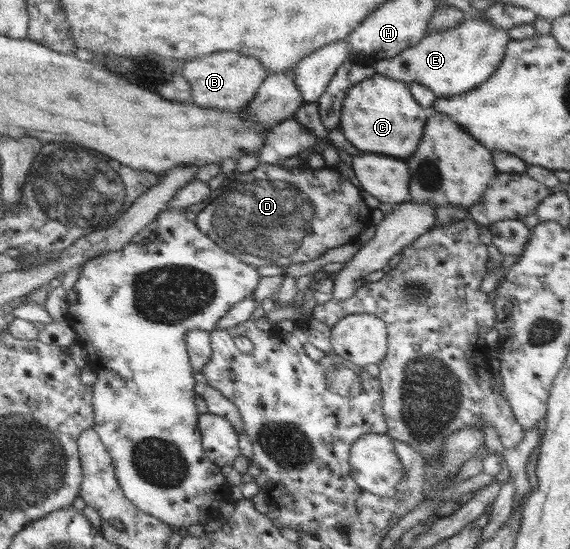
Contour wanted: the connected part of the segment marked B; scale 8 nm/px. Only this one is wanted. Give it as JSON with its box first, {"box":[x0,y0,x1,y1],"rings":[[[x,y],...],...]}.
{"box":[177,51,269,113],"rings":[[[234,51],[215,52],[210,56],[187,61],[177,68],[181,68],[179,73],[187,78],[193,88],[194,103],[201,108],[215,108],[221,112],[238,113],[244,110],[269,76],[263,62]]]}

